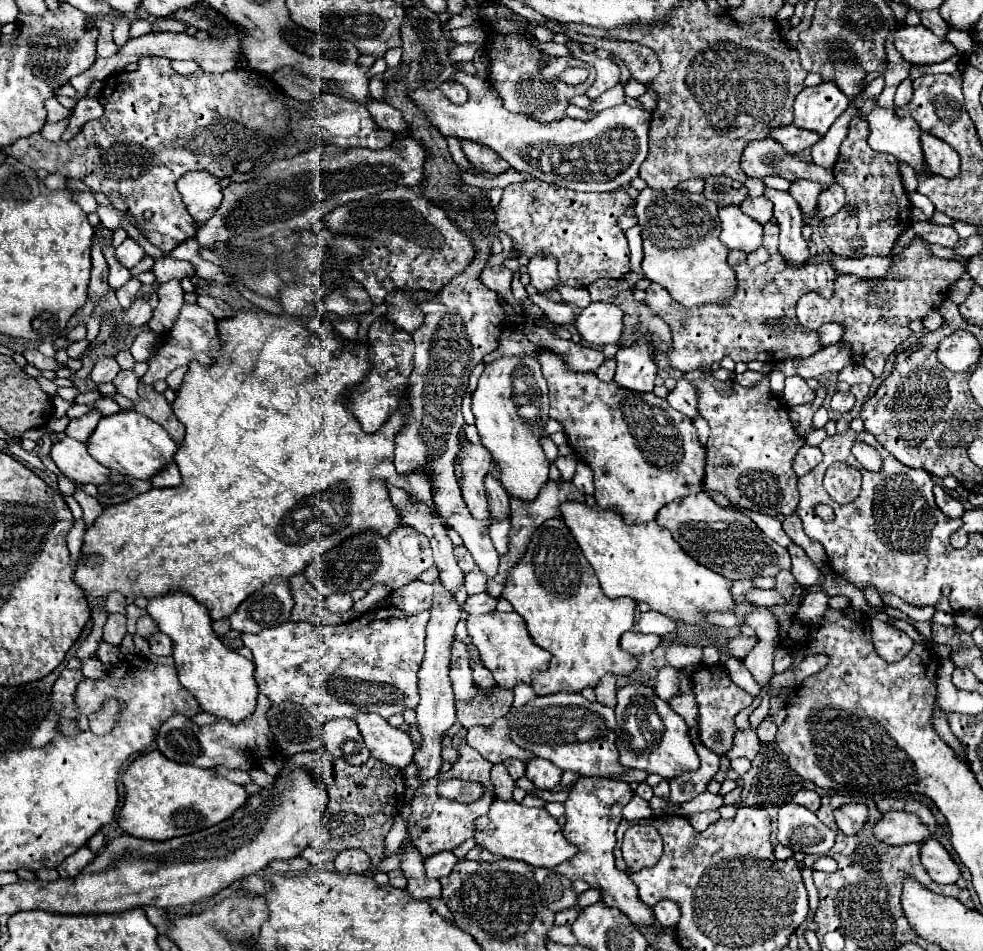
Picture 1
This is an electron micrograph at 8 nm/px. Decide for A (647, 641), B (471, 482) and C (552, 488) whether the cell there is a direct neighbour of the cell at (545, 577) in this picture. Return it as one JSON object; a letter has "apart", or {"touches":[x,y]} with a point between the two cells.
{"A":{"touches":[624,649]},"B":"apart","C":{"touches":[525,552]}}

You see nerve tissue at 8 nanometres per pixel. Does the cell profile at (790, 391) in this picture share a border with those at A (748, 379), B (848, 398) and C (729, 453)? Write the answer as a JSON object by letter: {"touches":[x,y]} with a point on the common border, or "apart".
{"A":"apart","B":"apart","C":{"touches":[784,401]}}

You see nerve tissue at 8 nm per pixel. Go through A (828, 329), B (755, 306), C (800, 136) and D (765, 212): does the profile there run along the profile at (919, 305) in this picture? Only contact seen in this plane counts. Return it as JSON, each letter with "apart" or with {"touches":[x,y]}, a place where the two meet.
{"A":{"touches":[838,322]},"B":{"touches":[816,294]},"C":"apart","D":"apart"}

